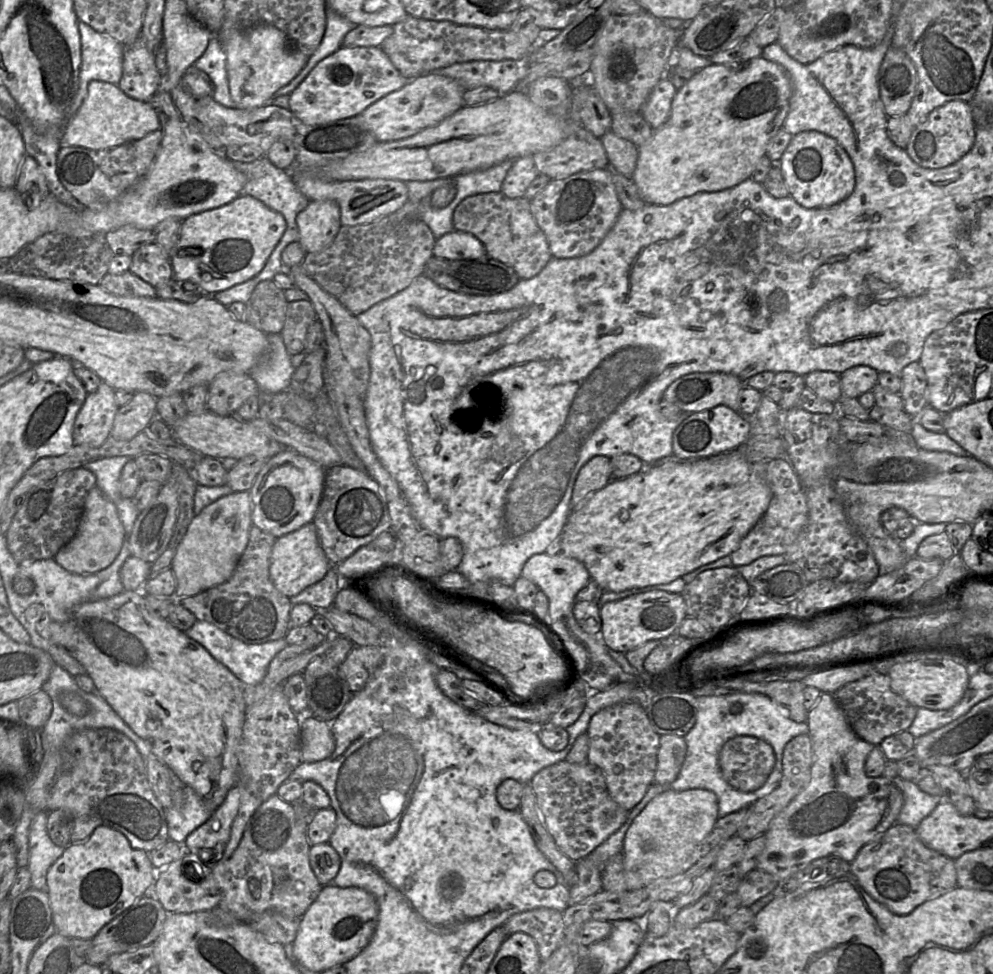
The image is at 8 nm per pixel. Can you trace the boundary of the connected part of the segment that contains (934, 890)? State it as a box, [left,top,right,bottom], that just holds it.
[851,823,957,915]

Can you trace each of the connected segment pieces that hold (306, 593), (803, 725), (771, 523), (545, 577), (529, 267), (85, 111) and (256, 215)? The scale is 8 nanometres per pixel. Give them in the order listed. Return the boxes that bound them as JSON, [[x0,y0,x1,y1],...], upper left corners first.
[[289,567,347,608],[670,693,809,818],[730,458,808,567],[521,553,622,692],[453,191,552,279],[61,81,160,150],[169,195,286,295]]

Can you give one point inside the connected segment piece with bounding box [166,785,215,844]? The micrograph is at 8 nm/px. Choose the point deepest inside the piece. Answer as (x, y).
(183, 819)

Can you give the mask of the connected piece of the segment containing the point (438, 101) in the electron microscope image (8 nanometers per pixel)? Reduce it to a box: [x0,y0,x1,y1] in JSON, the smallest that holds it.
[359,73,464,142]

